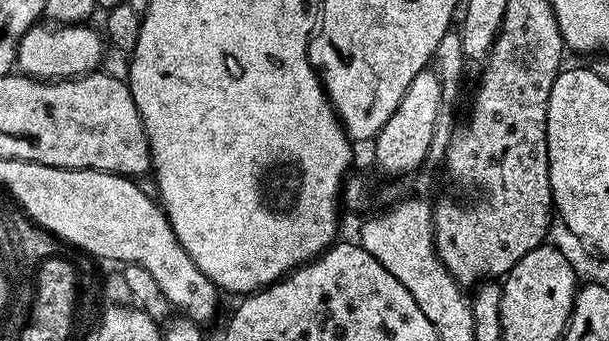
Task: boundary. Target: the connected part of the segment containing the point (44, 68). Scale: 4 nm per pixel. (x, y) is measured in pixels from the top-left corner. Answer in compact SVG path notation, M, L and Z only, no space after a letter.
M35 23L18 45L17 72L40 81L65 81L67 77L82 77L85 73L95 72L104 56L104 37L99 30L97 33L90 27L86 23L57 27Z

